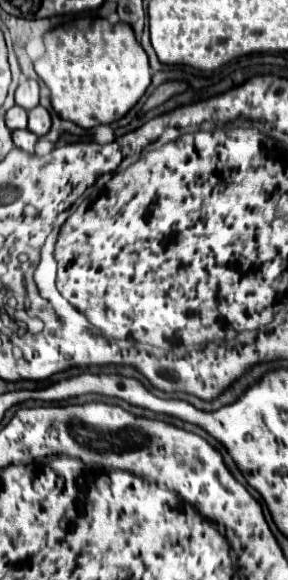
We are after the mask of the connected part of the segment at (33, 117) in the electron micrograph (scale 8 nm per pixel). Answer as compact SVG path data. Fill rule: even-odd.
M42 105L28 111L28 129L38 137L50 131L50 113Z

